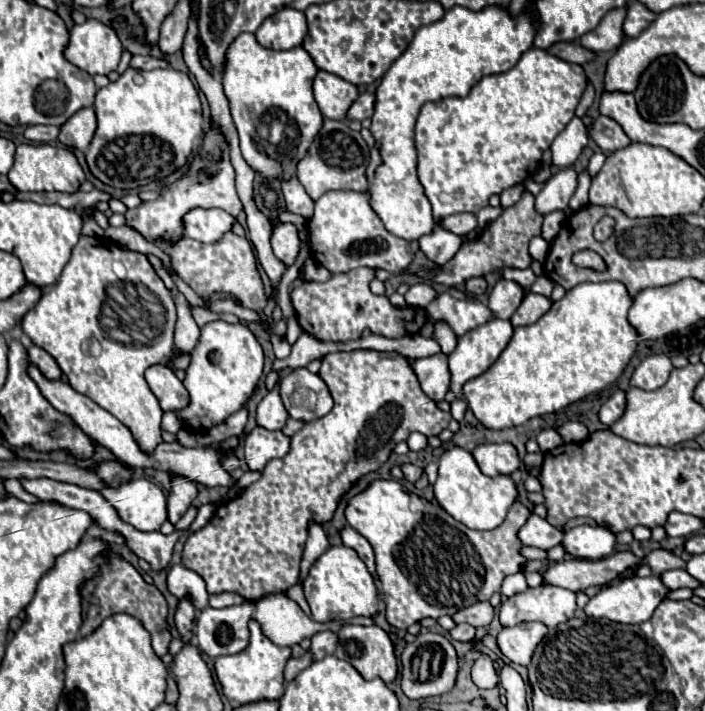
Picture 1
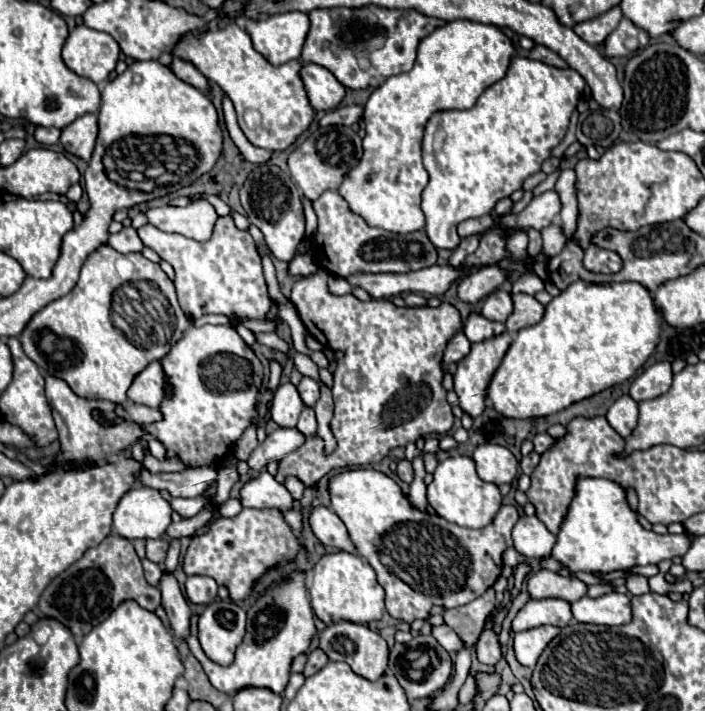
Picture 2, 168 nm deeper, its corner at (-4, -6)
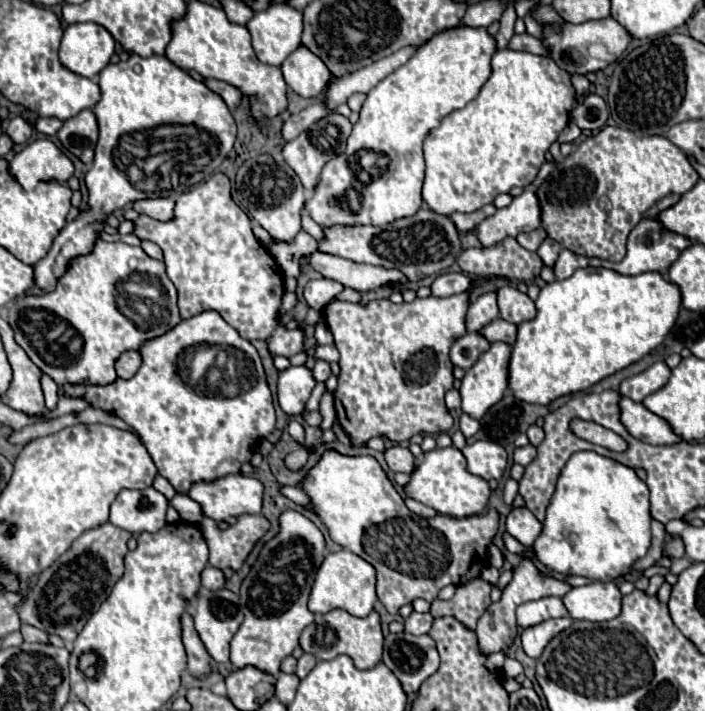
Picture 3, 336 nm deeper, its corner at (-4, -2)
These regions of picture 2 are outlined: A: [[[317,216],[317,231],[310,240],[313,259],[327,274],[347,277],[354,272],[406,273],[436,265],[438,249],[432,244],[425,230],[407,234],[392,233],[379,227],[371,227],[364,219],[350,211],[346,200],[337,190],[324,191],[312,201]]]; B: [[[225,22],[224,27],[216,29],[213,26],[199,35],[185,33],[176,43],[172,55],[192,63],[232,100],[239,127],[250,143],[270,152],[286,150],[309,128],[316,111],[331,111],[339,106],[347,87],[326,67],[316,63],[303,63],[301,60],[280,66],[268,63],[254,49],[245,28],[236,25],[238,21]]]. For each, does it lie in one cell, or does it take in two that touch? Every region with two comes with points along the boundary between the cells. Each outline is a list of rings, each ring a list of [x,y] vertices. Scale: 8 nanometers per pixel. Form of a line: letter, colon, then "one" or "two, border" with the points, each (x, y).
A: one
B: two, border (303, 63), (298, 69), (298, 77), (305, 90), (307, 100), (315, 111)

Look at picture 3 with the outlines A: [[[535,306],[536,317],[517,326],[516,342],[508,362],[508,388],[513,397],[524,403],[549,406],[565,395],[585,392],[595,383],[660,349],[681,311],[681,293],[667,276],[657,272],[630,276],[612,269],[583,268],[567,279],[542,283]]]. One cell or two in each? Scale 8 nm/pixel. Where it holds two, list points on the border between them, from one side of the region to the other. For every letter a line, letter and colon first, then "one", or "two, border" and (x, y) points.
A: one

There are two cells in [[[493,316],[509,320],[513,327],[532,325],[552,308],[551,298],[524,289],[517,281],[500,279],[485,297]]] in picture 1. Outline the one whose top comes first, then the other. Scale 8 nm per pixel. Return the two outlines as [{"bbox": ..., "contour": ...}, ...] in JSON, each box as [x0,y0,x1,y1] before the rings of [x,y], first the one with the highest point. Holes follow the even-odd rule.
[{"bbox":[485,279,527,320],"contour":[[[500,279],[490,288],[485,297],[487,307],[492,310],[493,316],[510,320],[516,309],[520,307],[527,290],[517,281]]]},{"bbox":[509,290,552,327],"contour":[[[527,290],[520,307],[516,309],[509,321],[512,322],[513,327],[532,325],[552,308],[552,304],[551,298]]]}]

